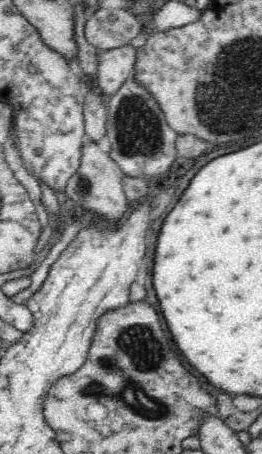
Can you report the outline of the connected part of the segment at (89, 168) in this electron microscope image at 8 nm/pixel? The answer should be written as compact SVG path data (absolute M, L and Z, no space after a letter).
M85 137L80 146L81 156L76 173L70 176L64 192L73 201L72 204L82 214L84 210L96 213L98 216L108 217L108 220L119 220L127 212L130 204L124 194L123 180L120 166L112 156L98 148L95 141Z

